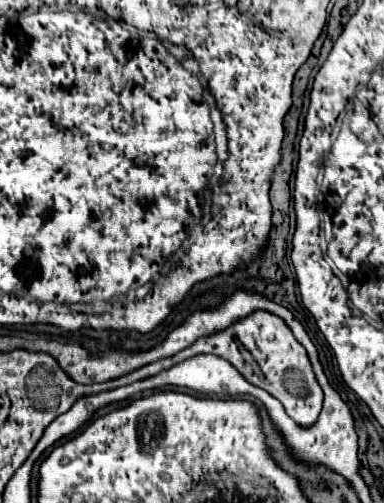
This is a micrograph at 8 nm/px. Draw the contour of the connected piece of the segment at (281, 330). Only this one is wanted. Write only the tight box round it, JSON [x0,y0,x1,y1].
[86,311,323,427]

